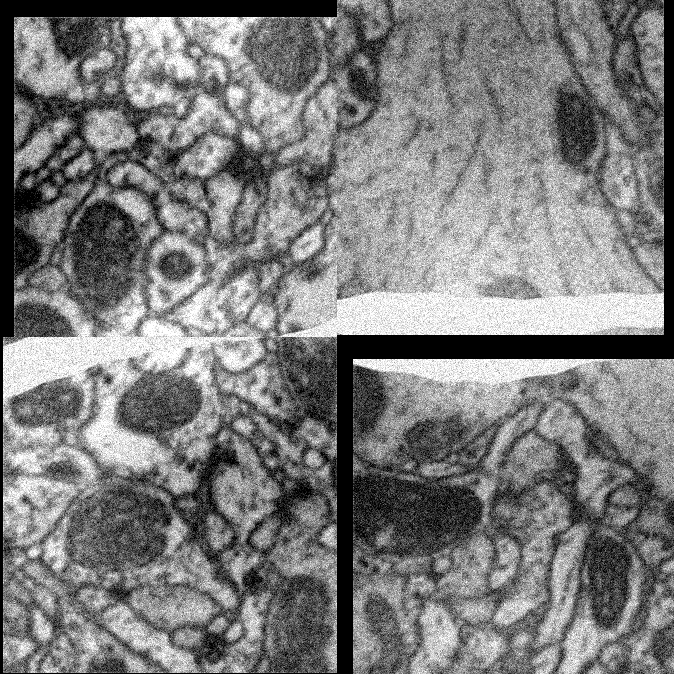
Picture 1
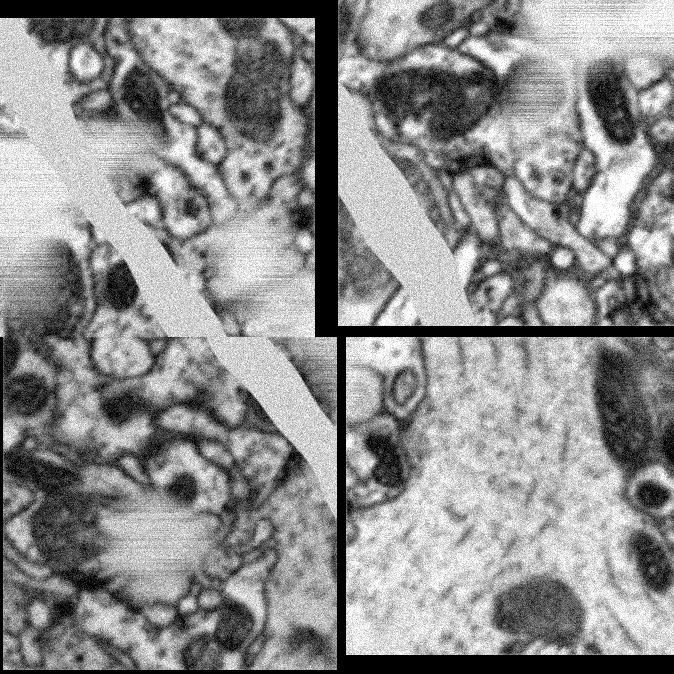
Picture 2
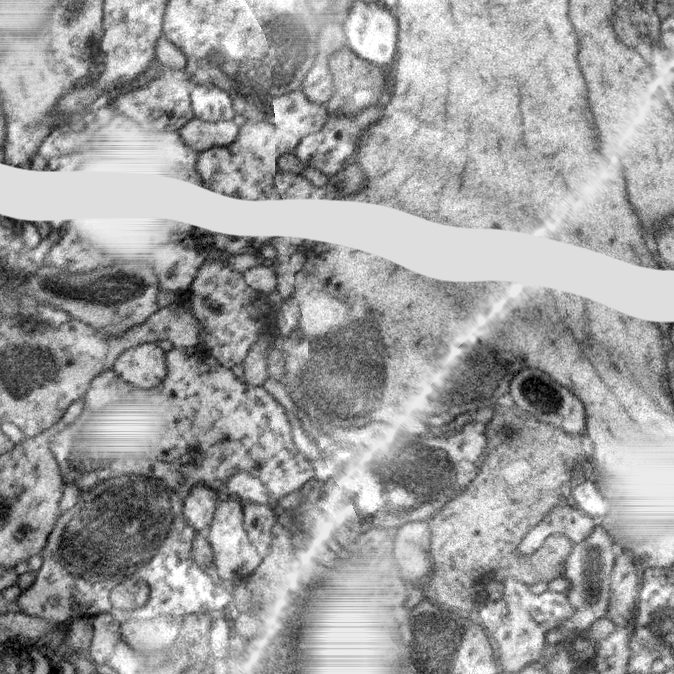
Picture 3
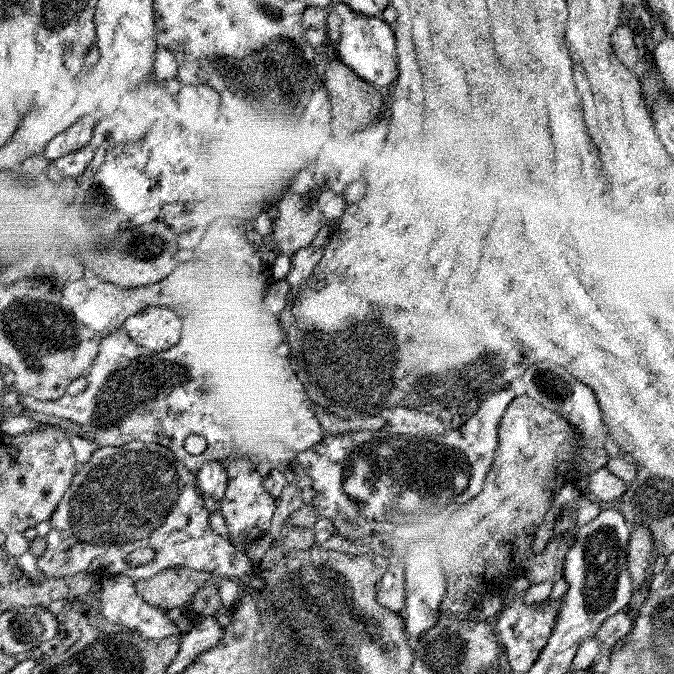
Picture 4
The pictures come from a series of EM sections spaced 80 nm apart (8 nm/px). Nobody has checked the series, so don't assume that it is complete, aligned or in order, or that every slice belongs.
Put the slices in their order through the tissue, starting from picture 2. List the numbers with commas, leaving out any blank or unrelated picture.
2, 1, 4, 3

